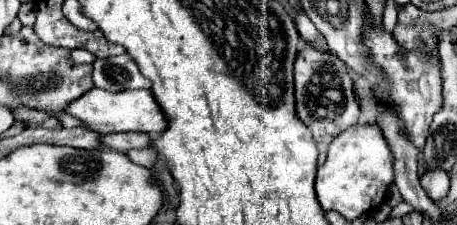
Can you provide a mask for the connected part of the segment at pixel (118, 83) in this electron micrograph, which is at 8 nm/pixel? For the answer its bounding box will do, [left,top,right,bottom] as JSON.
[94,53,152,91]

